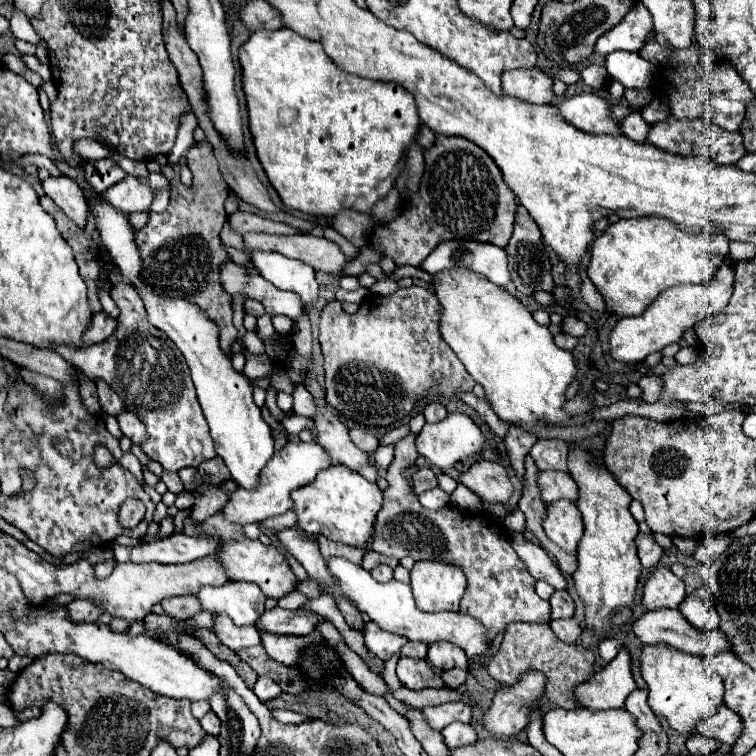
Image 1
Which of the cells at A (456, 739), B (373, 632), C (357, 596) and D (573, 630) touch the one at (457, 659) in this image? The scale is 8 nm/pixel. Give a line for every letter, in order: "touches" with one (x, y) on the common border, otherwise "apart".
A: apart
B: apart
C: touches (452, 643)
D: apart

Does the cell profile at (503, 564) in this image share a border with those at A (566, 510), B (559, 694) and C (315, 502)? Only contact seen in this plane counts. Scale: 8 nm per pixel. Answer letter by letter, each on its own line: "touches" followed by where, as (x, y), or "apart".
A: apart
B: touches (525, 621)
C: touches (375, 519)

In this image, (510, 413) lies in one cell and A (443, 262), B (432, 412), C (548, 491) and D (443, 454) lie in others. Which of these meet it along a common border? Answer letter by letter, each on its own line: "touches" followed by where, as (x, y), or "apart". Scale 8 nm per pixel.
A: touches (474, 271)
B: apart
C: apart
D: apart

